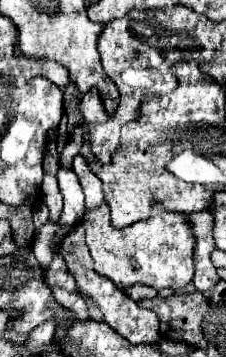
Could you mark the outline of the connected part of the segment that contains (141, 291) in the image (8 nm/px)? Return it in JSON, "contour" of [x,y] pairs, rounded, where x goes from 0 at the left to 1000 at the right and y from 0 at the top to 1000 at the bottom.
{"contour":[[[584,798],[584,804],[558,804],[549,815],[593,843],[619,843],[619,838],[646,838],[646,832],[690,832],[690,821],[699,821],[690,810],[655,804],[655,798]]]}

